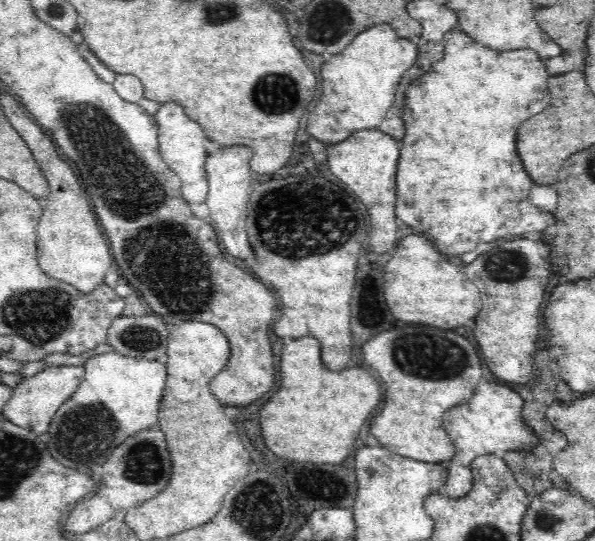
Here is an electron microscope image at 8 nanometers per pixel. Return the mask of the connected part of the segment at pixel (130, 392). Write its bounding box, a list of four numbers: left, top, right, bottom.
[44,351,167,472]

